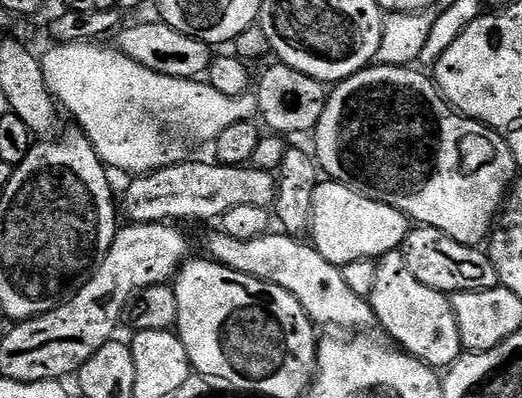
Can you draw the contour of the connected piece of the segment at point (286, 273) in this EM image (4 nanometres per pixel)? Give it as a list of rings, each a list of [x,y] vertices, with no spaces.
[[[224,233],[216,234],[209,239],[208,251],[216,262],[271,285],[279,285],[279,289],[287,289],[287,293],[303,305],[307,317],[315,325],[330,323],[333,327],[358,327],[361,333],[368,332],[365,330],[374,326],[373,309],[368,299],[351,293],[347,281],[343,281],[341,268],[327,261],[327,257],[319,254],[316,247],[305,245],[298,238],[284,233],[270,233],[251,241],[238,241],[236,237],[227,237]]]

